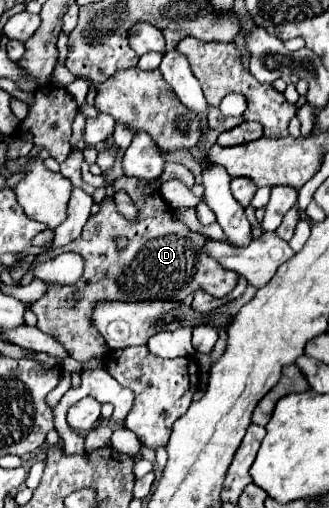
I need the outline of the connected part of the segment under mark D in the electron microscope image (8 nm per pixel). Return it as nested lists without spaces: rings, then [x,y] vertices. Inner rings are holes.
[[[165,164],[161,176],[155,180],[141,180],[133,176],[123,176],[115,180],[115,184],[127,184],[127,192],[141,212],[139,222],[129,224],[115,210],[113,198],[107,198],[101,204],[99,214],[87,220],[87,224],[83,226],[83,234],[77,240],[69,242],[63,248],[51,248],[43,254],[43,260],[51,260],[63,252],[75,252],[85,260],[83,274],[75,284],[47,284],[47,292],[33,306],[37,314],[37,328],[53,336],[59,344],[63,344],[69,356],[81,364],[107,354],[105,342],[99,338],[99,334],[95,334],[95,330],[91,330],[91,310],[99,300],[183,302],[189,294],[197,292],[199,288],[215,298],[223,298],[237,284],[237,274],[225,270],[215,258],[211,258],[205,252],[205,236],[189,230],[189,226],[177,218],[177,212],[171,206],[167,206],[167,202],[161,198],[159,188],[163,182],[171,178],[183,178],[183,184],[189,186],[195,184],[195,176],[181,164]],[[117,236],[125,236],[129,240],[125,252],[119,252],[115,248]]]

